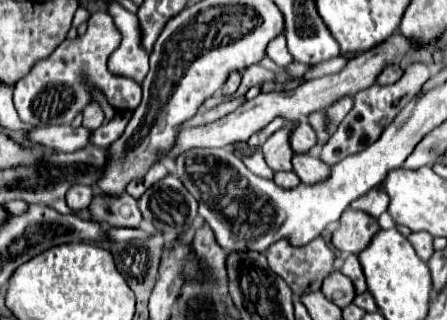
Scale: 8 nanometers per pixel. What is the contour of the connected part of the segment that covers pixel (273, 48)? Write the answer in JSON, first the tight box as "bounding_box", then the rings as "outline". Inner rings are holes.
{"bounding_box":[268,36,294,66],"outline":[[[278,36],[278,38],[274,38],[274,40],[270,42],[270,46],[268,46],[268,58],[270,58],[272,62],[276,62],[278,66],[288,66],[288,64],[294,62],[292,54],[288,52],[286,38],[284,38],[284,36]]]}

